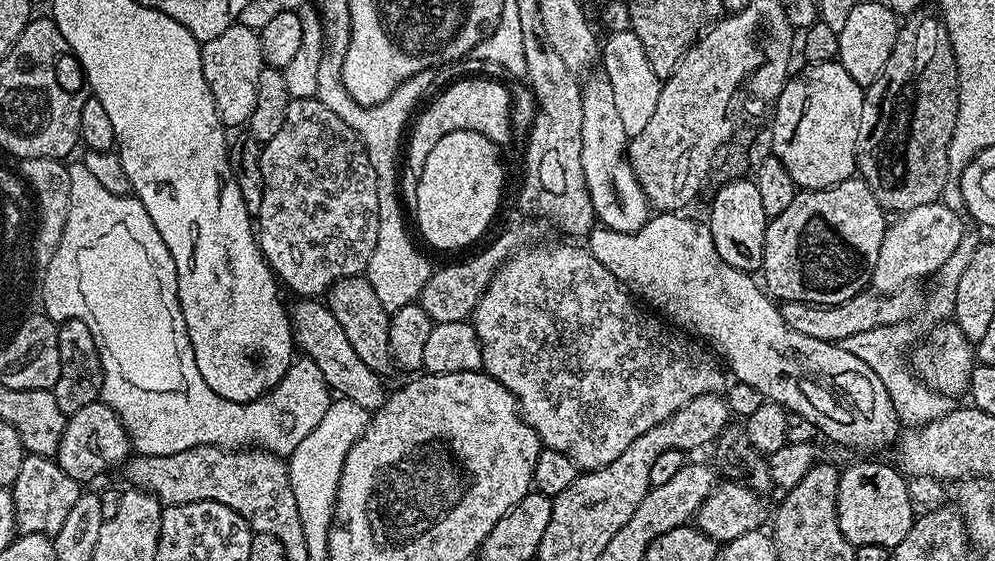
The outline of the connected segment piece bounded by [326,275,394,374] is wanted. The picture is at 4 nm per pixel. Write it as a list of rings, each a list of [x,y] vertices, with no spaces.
[[[359,275],[334,281],[326,293],[326,303],[334,318],[338,318],[342,331],[350,341],[350,346],[354,346],[358,358],[362,358],[362,362],[366,362],[372,372],[387,374],[388,371],[393,371],[394,361],[388,333],[390,314],[382,302],[378,302],[378,294],[374,294],[374,286],[370,286],[368,279]]]

